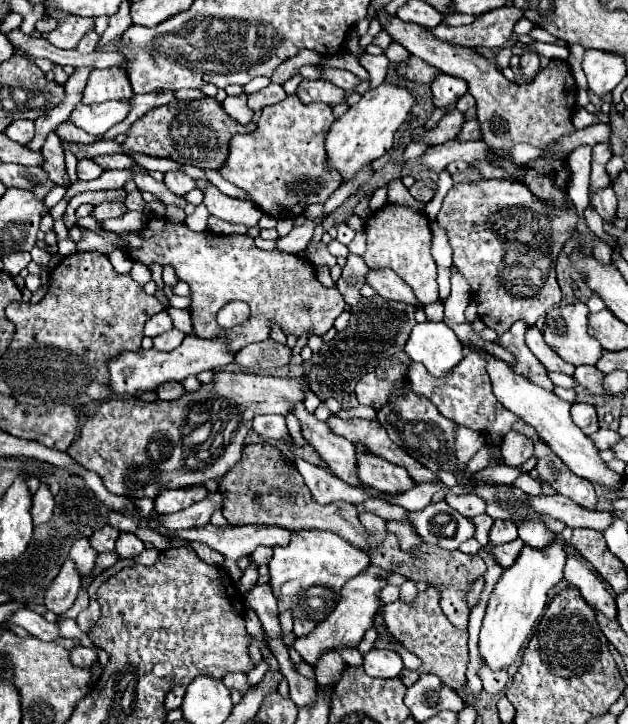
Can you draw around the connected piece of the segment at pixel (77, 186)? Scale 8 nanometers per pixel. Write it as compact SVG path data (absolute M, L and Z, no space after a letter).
M107 170L99 180L82 181L78 180L71 188L67 189L66 197L71 199L73 196L84 191L98 190L117 190L125 186L127 180L133 180L135 174L131 170Z

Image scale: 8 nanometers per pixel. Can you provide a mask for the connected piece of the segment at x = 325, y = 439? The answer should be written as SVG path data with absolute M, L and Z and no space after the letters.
M303 404L295 406L295 410L291 412L299 418L301 434L305 436L305 440L321 454L331 472L351 486L363 486L355 478L355 446L345 438L331 434L331 430L327 430L327 424L315 420L315 416L309 414Z

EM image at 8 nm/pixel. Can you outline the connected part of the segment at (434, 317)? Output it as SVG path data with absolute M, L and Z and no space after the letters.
M439 300L435 304L429 304L424 308L428 321L441 322L444 317L444 304Z

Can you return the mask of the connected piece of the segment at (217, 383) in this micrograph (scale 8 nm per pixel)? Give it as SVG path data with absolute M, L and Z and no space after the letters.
M215 372L215 380L203 384L203 390L187 392L183 398L165 402L143 402L143 400L105 400L89 414L83 422L79 440L75 440L67 454L77 460L87 470L95 470L107 490L131 500L151 498L155 500L163 490L187 488L195 484L205 484L209 480L221 482L223 476L239 462L243 440L251 430L251 420L257 414L279 414L285 416L295 404L305 400L305 390L309 388L307 376L297 378L273 378L261 374L231 374Z

